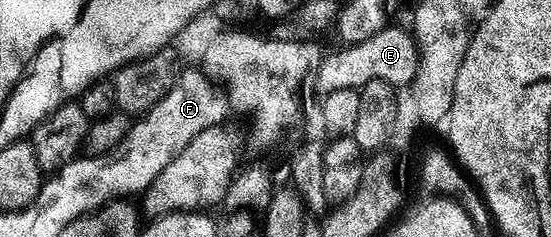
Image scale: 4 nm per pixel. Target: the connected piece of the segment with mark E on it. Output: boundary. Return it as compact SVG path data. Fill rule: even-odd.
M399 28L376 29L365 41L352 43L343 49L324 55L316 69L315 82L320 95L340 88L362 89L365 83L380 79L392 86L408 85L415 78L418 66L418 47L414 37Z

